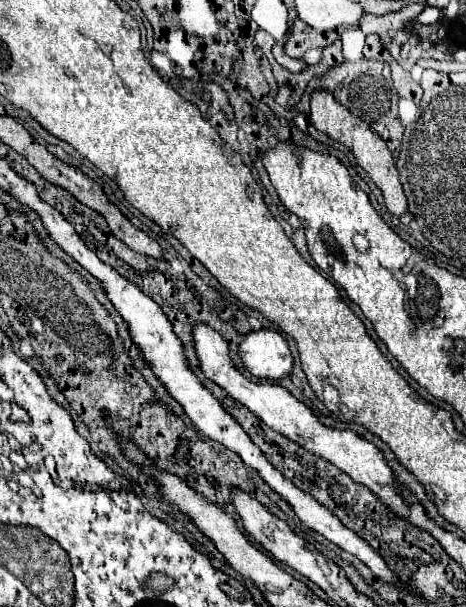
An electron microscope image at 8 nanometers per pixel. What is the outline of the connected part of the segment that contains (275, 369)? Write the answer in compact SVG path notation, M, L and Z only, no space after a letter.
M274 329L246 333L238 345L238 355L254 377L276 381L292 373L294 361L288 343Z

